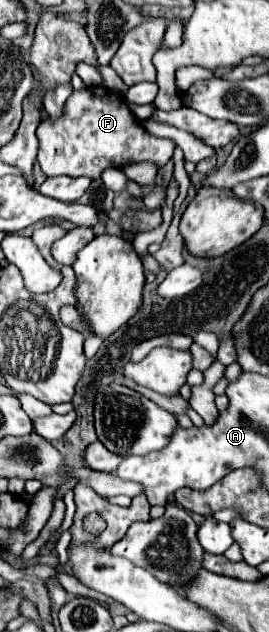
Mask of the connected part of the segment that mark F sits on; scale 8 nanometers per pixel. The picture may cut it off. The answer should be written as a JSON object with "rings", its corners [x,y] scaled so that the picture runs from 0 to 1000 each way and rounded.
{"rings":[[[309,138],[301,144],[271,144],[264,157],[249,157],[249,182],[234,182],[219,195],[190,195],[190,188],[175,188],[175,195],[152,195],[138,201],[138,217],[145,217],[138,255],[175,280],[249,277],[249,280],[331,280],[353,286],[375,283],[375,274],[405,264],[457,267],[465,261],[532,258],[532,255],[576,258],[591,267],[606,267],[643,248],[643,236],[651,236],[651,226],[636,220],[599,220],[532,207],[532,201],[509,195],[502,182],[480,176],[450,150],[390,138]]]}

